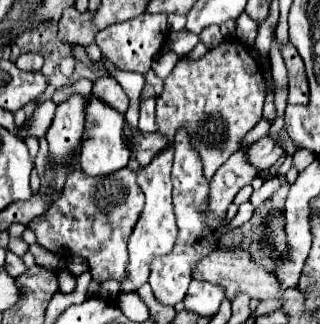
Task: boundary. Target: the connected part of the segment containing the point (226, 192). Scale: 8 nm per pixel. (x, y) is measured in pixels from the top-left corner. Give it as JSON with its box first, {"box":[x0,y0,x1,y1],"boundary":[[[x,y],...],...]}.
{"box":[211,149,259,221],"boundary":[[[239,149],[229,161],[217,169],[215,177],[211,179],[211,221],[219,221],[227,213],[233,197],[243,185],[249,185],[259,171],[247,157],[247,149]]]}

